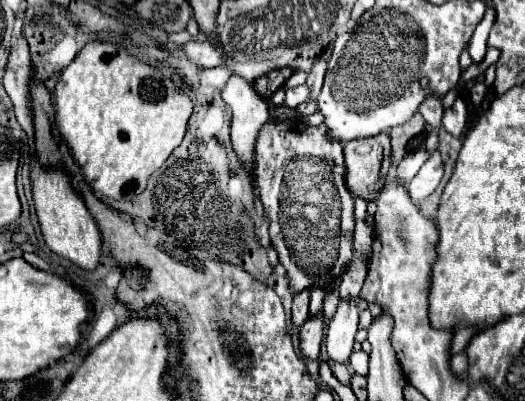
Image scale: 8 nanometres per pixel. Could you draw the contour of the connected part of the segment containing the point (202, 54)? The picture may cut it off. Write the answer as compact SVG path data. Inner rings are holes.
M188 41L186 45L182 45L182 51L184 51L184 55L188 57L190 63L194 63L194 65L198 65L202 69L206 69L206 67L218 67L218 65L224 63L222 55L218 51L214 51L208 45L208 41L202 41L202 43Z

